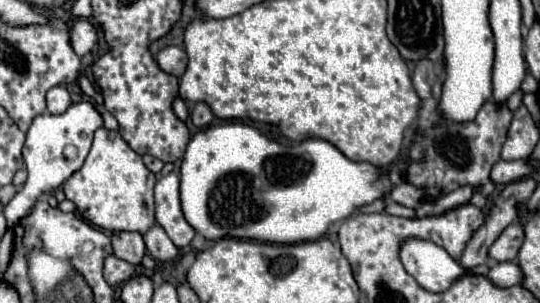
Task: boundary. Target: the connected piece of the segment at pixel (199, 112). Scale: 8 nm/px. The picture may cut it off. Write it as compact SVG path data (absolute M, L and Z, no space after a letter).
M196 103L192 107L192 111L190 111L190 119L192 119L196 129L204 129L206 125L210 125L214 115L212 115L212 111L210 111L210 107L206 103Z

